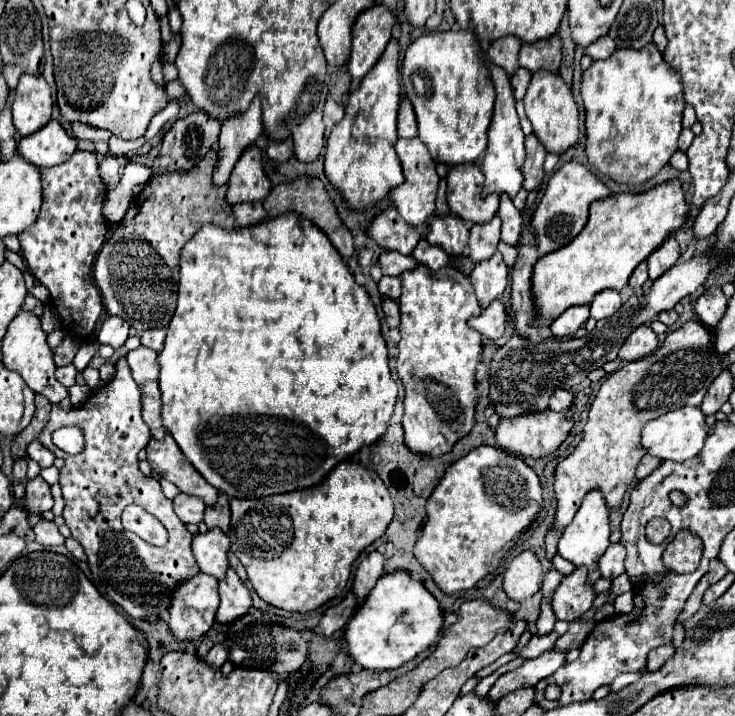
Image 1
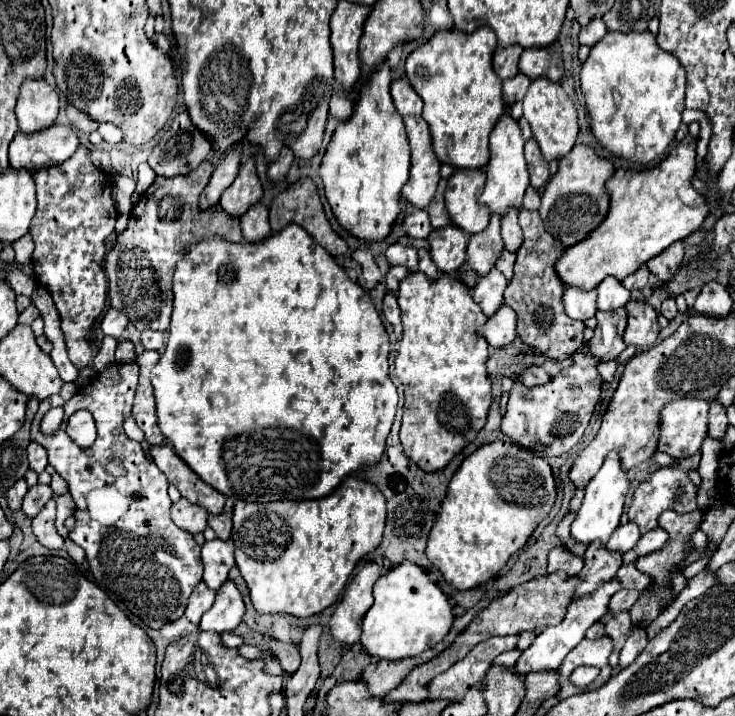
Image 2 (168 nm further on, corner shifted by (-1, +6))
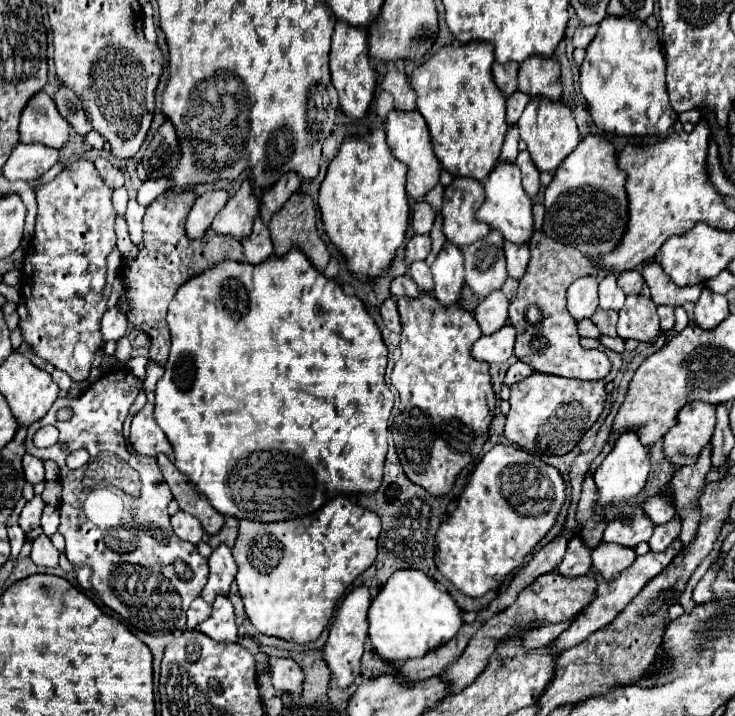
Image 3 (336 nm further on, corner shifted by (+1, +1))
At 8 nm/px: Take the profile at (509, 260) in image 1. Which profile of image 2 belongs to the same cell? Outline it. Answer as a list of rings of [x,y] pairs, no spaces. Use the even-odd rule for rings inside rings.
[[[502,251],[498,261],[496,261],[496,267],[506,275],[506,279],[512,277],[512,267],[514,267],[514,261],[516,261],[516,255],[510,253],[510,251]]]

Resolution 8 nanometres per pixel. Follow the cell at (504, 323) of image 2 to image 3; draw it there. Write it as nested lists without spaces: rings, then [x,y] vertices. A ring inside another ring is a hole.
[[[506,324],[498,332],[482,336],[472,348],[472,358],[488,364],[504,364],[514,354],[514,342],[516,342],[516,330]]]

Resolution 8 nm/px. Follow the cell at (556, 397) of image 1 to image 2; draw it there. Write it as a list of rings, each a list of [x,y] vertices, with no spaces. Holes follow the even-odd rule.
[[[528,367],[522,373],[522,383],[526,383],[526,387],[534,387],[534,385],[542,385],[548,383],[548,373],[542,367]]]

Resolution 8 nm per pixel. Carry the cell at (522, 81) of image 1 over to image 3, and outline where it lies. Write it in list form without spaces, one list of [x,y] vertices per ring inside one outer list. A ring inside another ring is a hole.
[[[514,92],[510,98],[508,98],[508,112],[506,112],[506,118],[508,118],[508,126],[514,126],[522,114],[522,110],[526,108],[530,96],[524,94],[524,92]]]

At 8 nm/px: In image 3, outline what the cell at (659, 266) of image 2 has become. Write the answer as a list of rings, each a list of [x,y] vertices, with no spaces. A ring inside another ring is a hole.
[[[652,260],[652,264],[648,264],[648,268],[644,268],[642,272],[648,288],[650,288],[650,294],[652,294],[652,300],[656,306],[660,304],[666,304],[666,306],[682,306],[684,302],[694,302],[698,300],[700,292],[702,292],[702,284],[696,284],[696,286],[676,286],[672,282],[670,276],[666,276],[666,272],[660,268],[660,264],[656,264]]]

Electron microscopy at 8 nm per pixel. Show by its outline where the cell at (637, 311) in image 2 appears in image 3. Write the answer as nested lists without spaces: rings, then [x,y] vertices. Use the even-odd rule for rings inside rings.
[[[642,294],[628,296],[624,308],[620,310],[616,332],[624,340],[634,338],[638,342],[654,342],[660,334],[656,304]]]

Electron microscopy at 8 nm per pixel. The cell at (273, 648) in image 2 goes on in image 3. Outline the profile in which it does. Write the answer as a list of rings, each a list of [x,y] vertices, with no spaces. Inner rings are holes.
[[[278,658],[272,662],[272,686],[278,692],[288,692],[298,696],[304,684],[302,668],[290,658]]]

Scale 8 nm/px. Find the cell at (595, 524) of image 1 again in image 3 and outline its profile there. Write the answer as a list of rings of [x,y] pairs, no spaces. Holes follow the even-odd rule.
[[[636,428],[624,430],[620,434],[620,438],[616,440],[612,452],[604,458],[602,466],[594,474],[594,480],[596,480],[596,486],[598,486],[598,504],[596,504],[596,508],[598,508],[600,516],[604,514],[604,506],[614,504],[618,500],[634,498],[644,488],[648,472],[650,472],[650,448],[640,442]]]

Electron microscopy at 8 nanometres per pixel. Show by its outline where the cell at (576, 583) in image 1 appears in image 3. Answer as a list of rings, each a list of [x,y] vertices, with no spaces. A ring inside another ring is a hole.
[[[600,542],[592,550],[592,568],[598,570],[606,580],[614,580],[624,568],[628,568],[636,560],[634,548],[624,548],[620,544]]]

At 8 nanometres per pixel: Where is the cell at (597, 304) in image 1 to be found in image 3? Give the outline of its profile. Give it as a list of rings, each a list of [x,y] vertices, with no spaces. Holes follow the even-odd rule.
[[[606,274],[600,280],[600,290],[598,292],[600,292],[600,308],[604,308],[604,310],[620,310],[624,306],[626,294],[616,284],[614,274]]]

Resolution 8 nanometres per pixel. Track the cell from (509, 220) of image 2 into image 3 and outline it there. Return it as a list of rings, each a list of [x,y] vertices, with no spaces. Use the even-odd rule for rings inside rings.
[[[504,244],[504,252],[506,252],[506,262],[508,262],[508,274],[510,274],[510,278],[520,280],[520,276],[524,276],[526,266],[530,262],[530,250],[528,250],[528,246]]]

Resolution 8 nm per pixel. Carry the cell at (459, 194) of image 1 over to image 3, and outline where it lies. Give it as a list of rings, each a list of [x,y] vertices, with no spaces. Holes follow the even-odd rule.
[[[454,178],[446,188],[442,204],[442,232],[458,248],[470,246],[472,242],[484,238],[490,228],[476,220],[476,210],[484,202],[484,188],[472,178]]]

